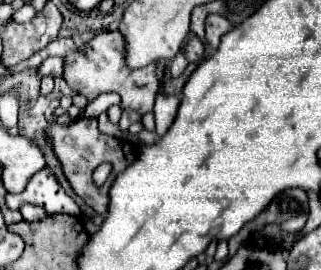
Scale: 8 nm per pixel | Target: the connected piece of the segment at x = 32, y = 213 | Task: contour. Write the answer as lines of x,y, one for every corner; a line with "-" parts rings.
24,204
24,206
20,208
20,212
22,212
22,216
24,216
26,220
42,220
42,218
48,216
44,208
34,206
34,204

